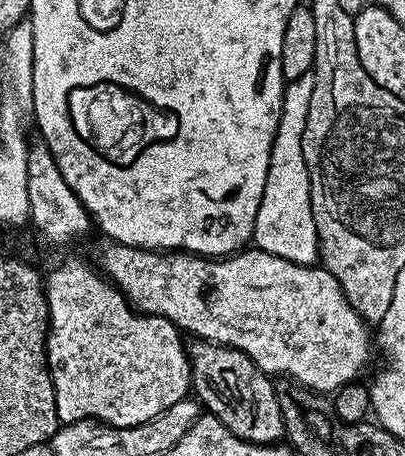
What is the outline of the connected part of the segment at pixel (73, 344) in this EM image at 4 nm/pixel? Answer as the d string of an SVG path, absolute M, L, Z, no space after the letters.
M64 258L49 274L44 282L44 295L48 301L48 371L54 384L56 411L61 423L95 420L107 422L110 426L137 426L149 422L158 412L166 412L170 404L178 404L178 400L189 397L192 388L192 364L188 360L185 339L179 326L157 314L141 314L132 309L124 293L99 273L91 261L83 262L80 258Z

